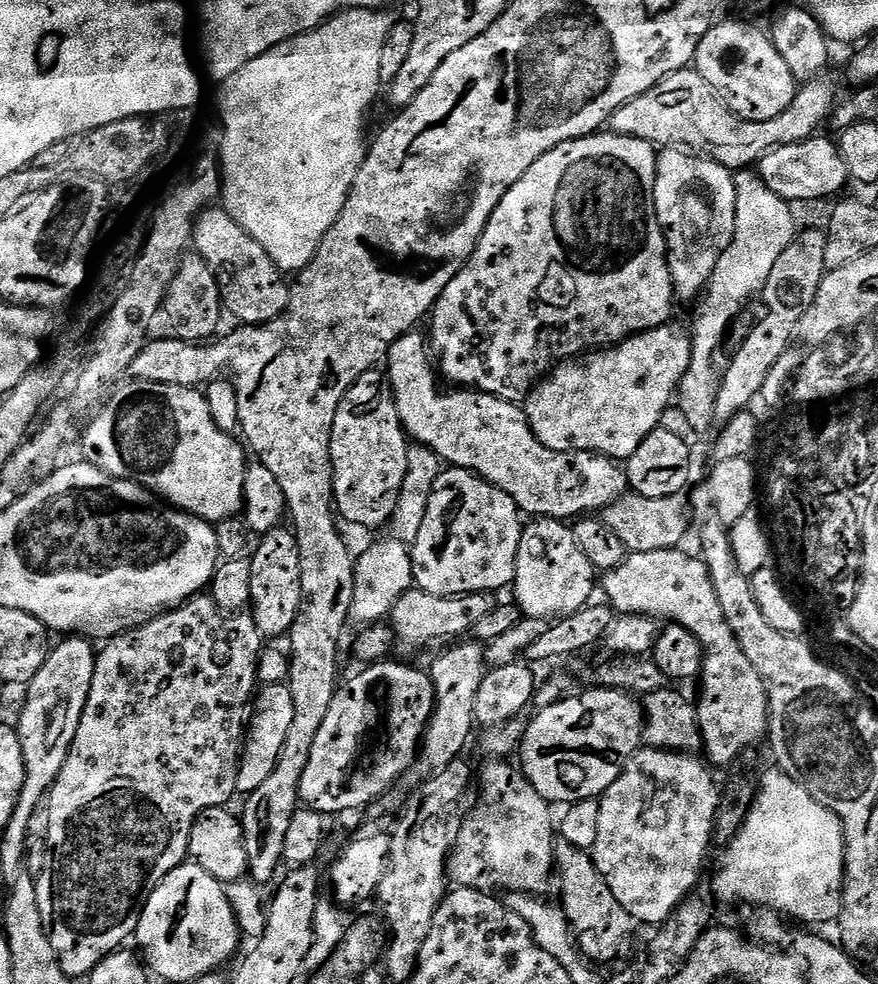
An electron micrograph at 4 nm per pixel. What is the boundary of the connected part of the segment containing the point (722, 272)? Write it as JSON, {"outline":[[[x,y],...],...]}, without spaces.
{"outline":[[[737,171],[734,179],[736,182],[736,233],[730,242],[730,246],[724,251],[718,266],[714,270],[714,274],[708,280],[706,295],[699,301],[699,304],[701,304],[700,309],[696,312],[696,321],[690,324],[692,361],[678,389],[680,412],[684,415],[685,422],[696,432],[704,432],[711,424],[714,424],[716,391],[720,389],[722,376],[718,368],[716,372],[716,368],[712,363],[716,360],[716,351],[719,350],[720,343],[723,342],[724,335],[728,332],[728,327],[735,322],[736,315],[743,310],[744,303],[751,296],[759,297],[763,293],[766,278],[770,278],[770,270],[774,270],[774,262],[778,262],[778,258],[782,258],[786,246],[790,246],[790,242],[796,239],[798,235],[796,220],[792,217],[793,205],[778,194],[774,194],[774,190],[770,190],[770,186],[766,186],[766,182],[762,182],[755,171]]]}

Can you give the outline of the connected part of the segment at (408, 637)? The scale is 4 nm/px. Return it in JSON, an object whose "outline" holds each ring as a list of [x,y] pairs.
{"outline":[[[419,590],[407,592],[398,598],[390,613],[390,627],[396,634],[397,641],[408,644],[436,644],[439,640],[456,642],[467,634],[475,633],[478,622],[495,610],[498,603],[495,595],[487,592],[475,592],[465,596],[439,596],[426,594]]]}

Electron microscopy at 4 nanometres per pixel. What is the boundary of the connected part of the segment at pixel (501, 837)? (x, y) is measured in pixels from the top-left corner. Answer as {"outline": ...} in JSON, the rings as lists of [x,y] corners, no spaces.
{"outline":[[[504,758],[489,759],[489,764],[478,772],[480,801],[465,815],[456,843],[448,857],[448,876],[458,888],[477,888],[479,892],[495,893],[504,888],[505,893],[527,892],[529,896],[548,898],[558,884],[554,871],[556,867],[556,846],[554,843],[553,805],[549,804],[538,790],[525,778],[515,763]]]}

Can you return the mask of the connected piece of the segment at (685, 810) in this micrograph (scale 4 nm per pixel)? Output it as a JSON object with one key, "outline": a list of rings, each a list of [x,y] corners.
{"outline":[[[641,747],[640,751],[624,765],[620,772],[620,777],[604,791],[603,796],[599,797],[600,813],[598,814],[598,842],[594,842],[591,850],[591,858],[598,866],[598,874],[606,878],[606,886],[610,886],[614,898],[626,906],[626,910],[632,915],[633,921],[651,926],[659,926],[672,915],[684,899],[692,892],[697,891],[700,880],[700,871],[704,868],[704,859],[708,856],[708,847],[714,844],[716,835],[716,815],[720,809],[720,798],[722,795],[721,785],[716,785],[716,780],[712,777],[713,769],[709,767],[703,759],[699,760],[699,755],[687,752],[670,752],[662,748]]]}

